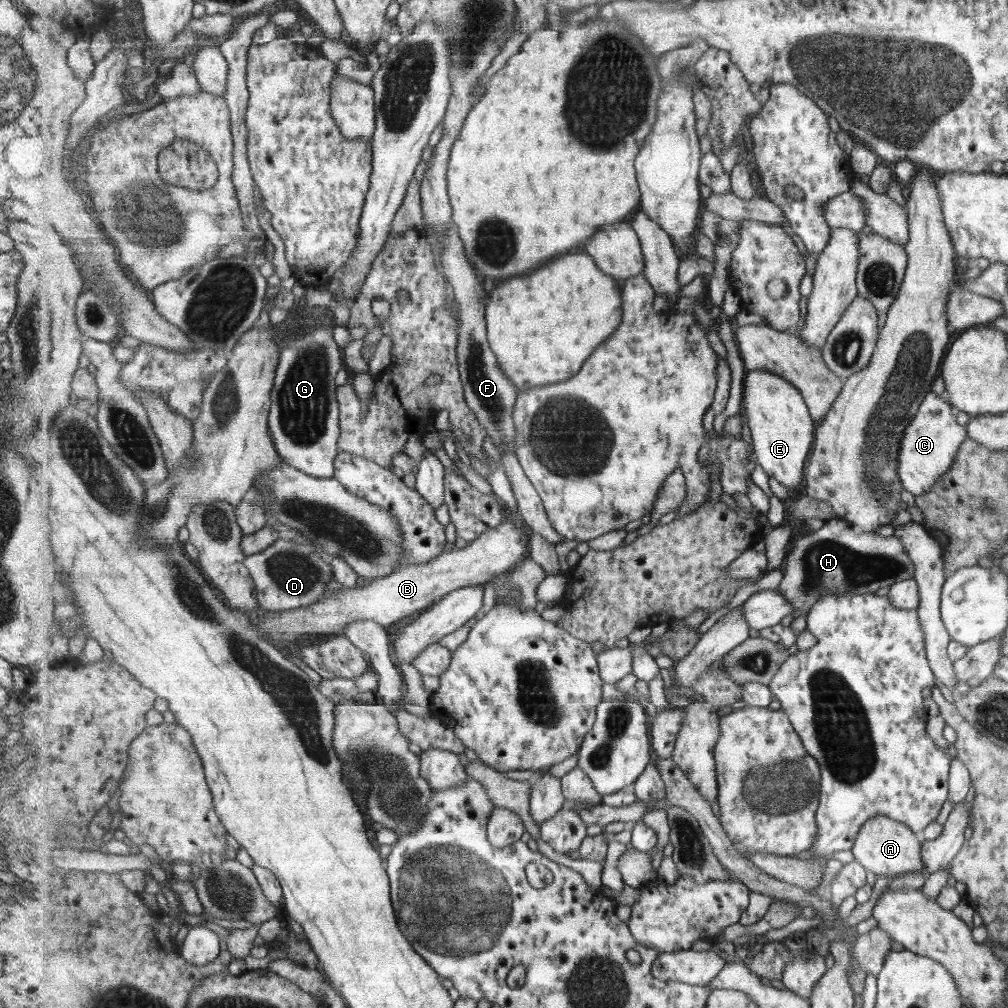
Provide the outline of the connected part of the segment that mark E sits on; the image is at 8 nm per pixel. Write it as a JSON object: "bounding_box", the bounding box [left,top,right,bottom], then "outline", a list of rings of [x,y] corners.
{"bounding_box":[742,369,816,490],"outline":[[[765,369],[748,371],[743,380],[742,409],[748,418],[747,425],[751,430],[754,453],[758,464],[769,477],[775,478],[780,484],[793,490],[801,484],[805,476],[805,464],[814,448],[816,439],[815,420],[810,415],[810,408],[803,393],[785,378]]]}

